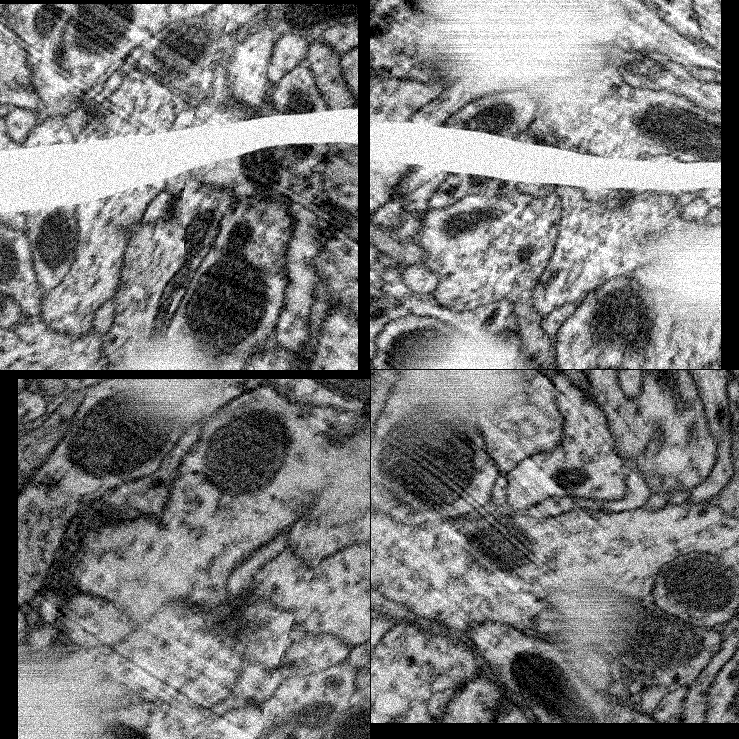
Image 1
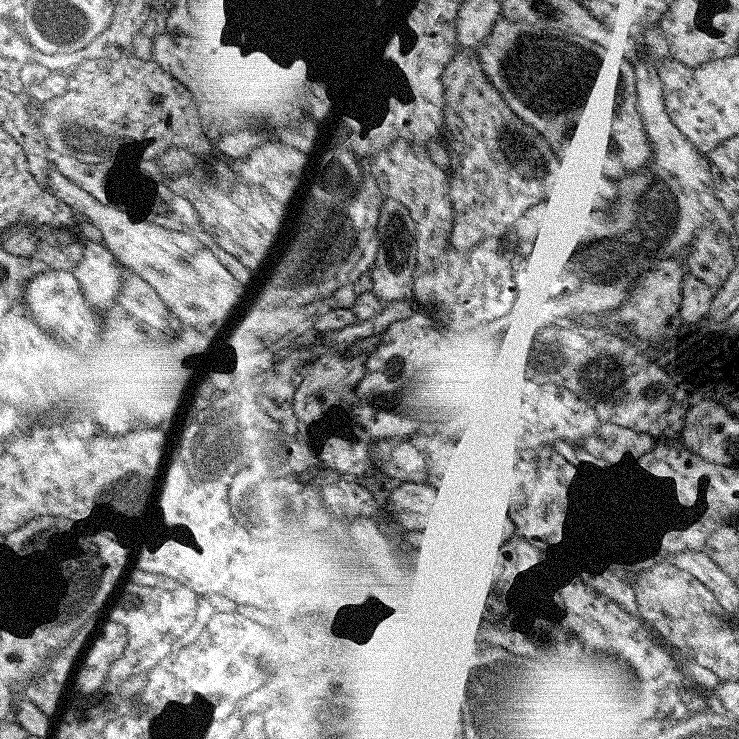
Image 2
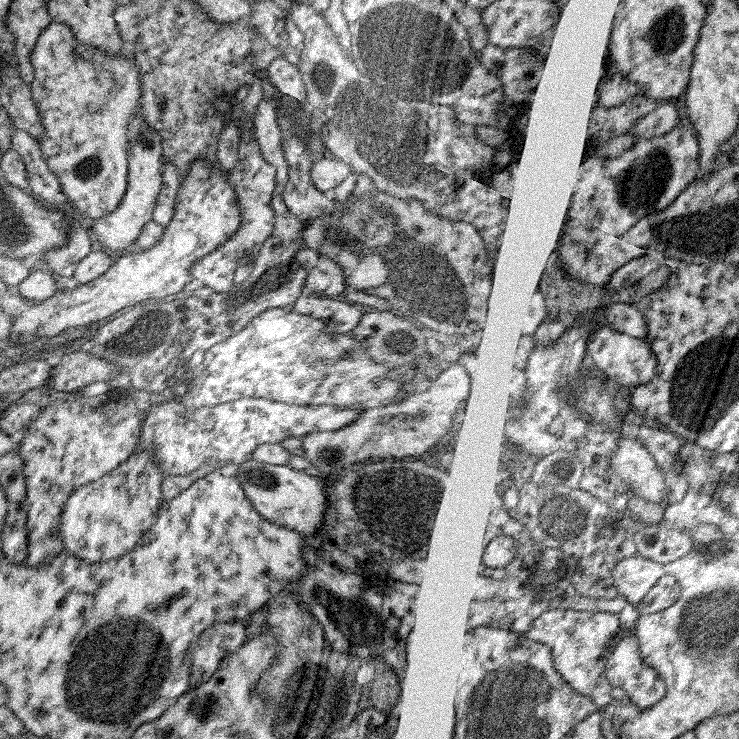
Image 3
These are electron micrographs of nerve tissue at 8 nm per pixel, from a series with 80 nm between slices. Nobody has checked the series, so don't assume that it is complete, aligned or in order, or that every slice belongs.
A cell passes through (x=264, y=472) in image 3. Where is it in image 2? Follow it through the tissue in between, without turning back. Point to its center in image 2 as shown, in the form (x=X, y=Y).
(x=417, y=506)

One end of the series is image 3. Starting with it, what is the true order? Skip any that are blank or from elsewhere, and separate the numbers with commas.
3, 1, 2

